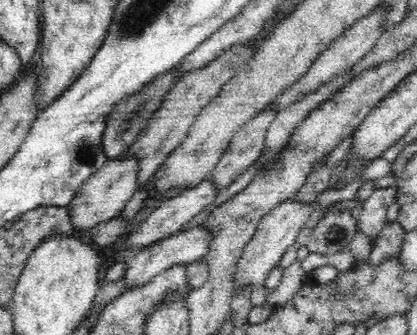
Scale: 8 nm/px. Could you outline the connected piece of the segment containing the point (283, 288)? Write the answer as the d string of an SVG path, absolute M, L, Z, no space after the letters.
M296 259L289 267L283 268L282 280L273 291L267 293L265 306L269 309L283 307L293 299L297 290L307 279L309 277L301 268L301 261Z

